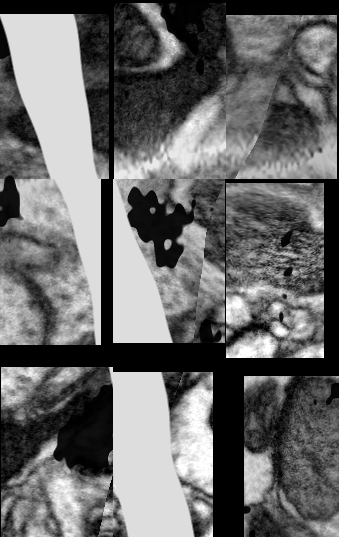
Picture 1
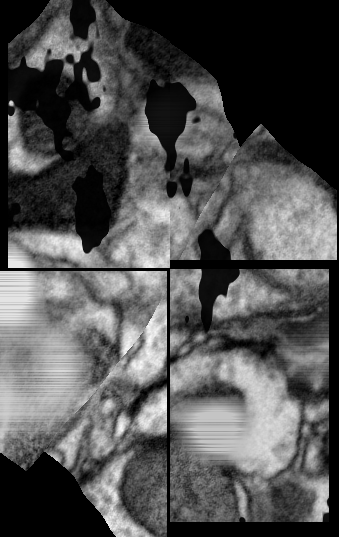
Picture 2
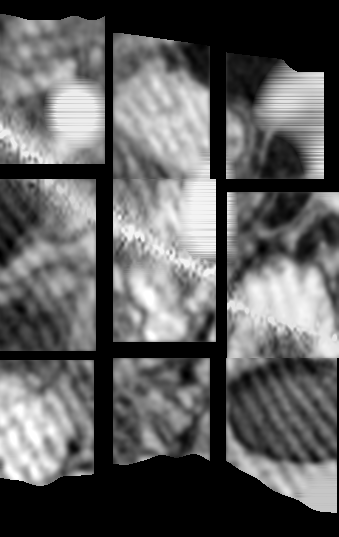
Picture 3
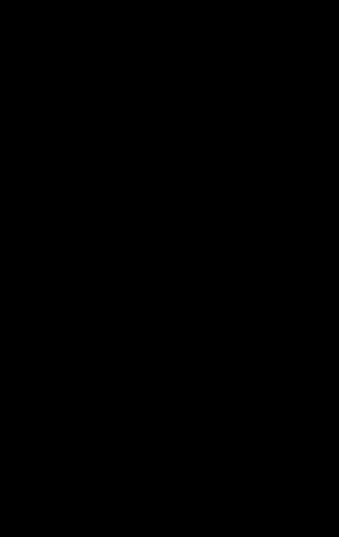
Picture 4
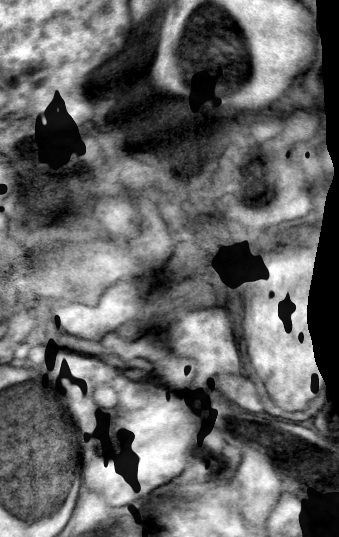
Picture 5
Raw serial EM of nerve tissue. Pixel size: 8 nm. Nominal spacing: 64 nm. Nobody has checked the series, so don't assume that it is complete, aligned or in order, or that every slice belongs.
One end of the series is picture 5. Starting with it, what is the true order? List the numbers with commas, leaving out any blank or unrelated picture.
5, 3, 2, 1

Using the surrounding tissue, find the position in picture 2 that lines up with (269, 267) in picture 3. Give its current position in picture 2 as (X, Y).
(266, 364)

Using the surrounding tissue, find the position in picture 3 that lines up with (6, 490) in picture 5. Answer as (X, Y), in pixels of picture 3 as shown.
(327, 444)

